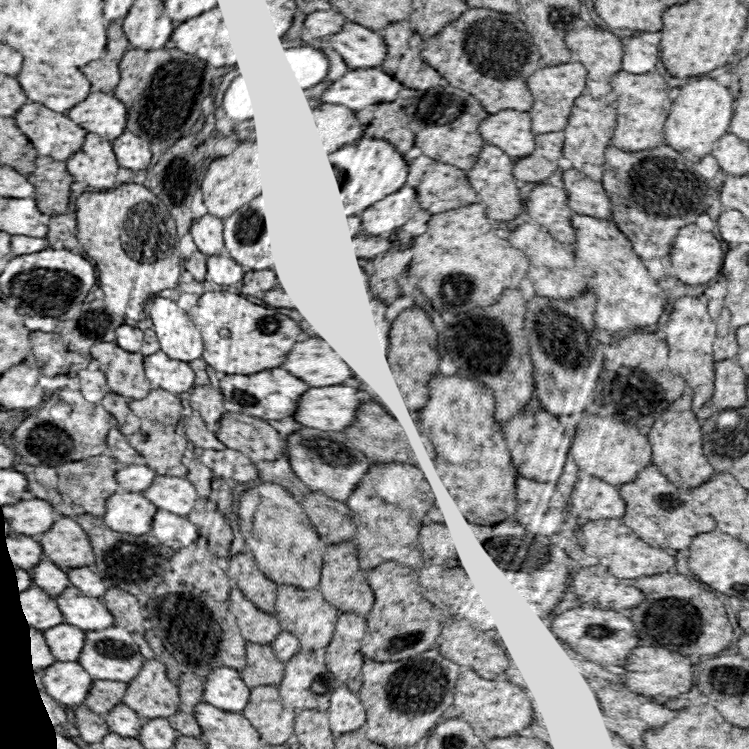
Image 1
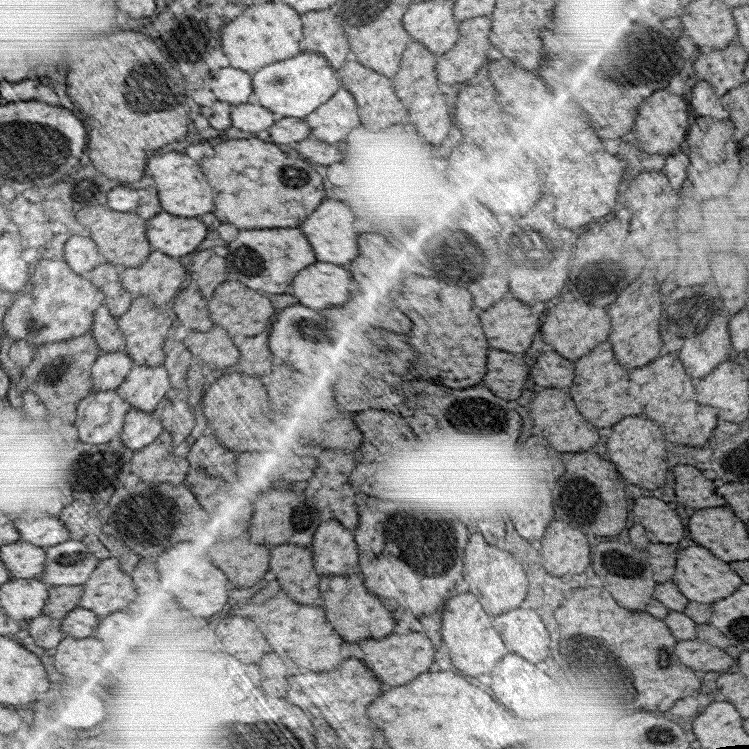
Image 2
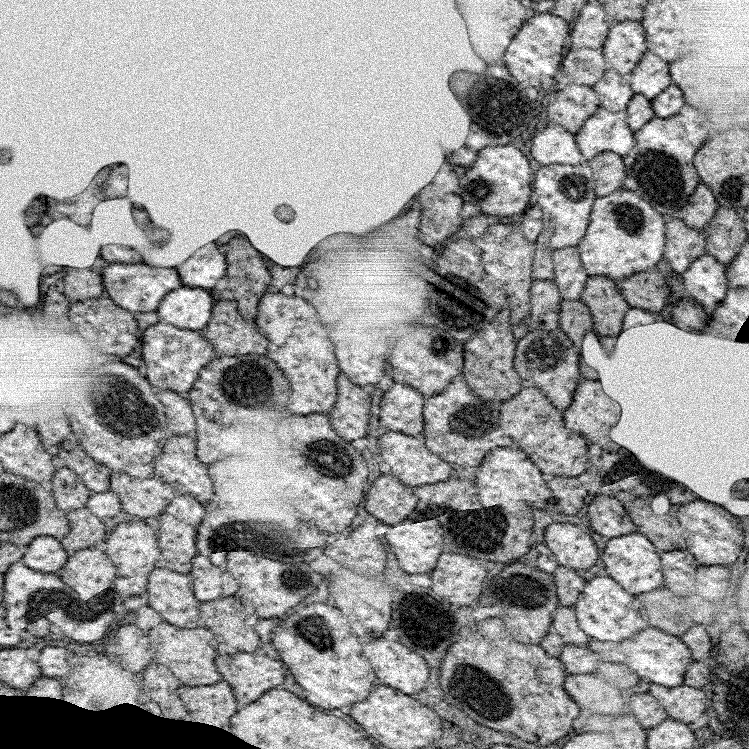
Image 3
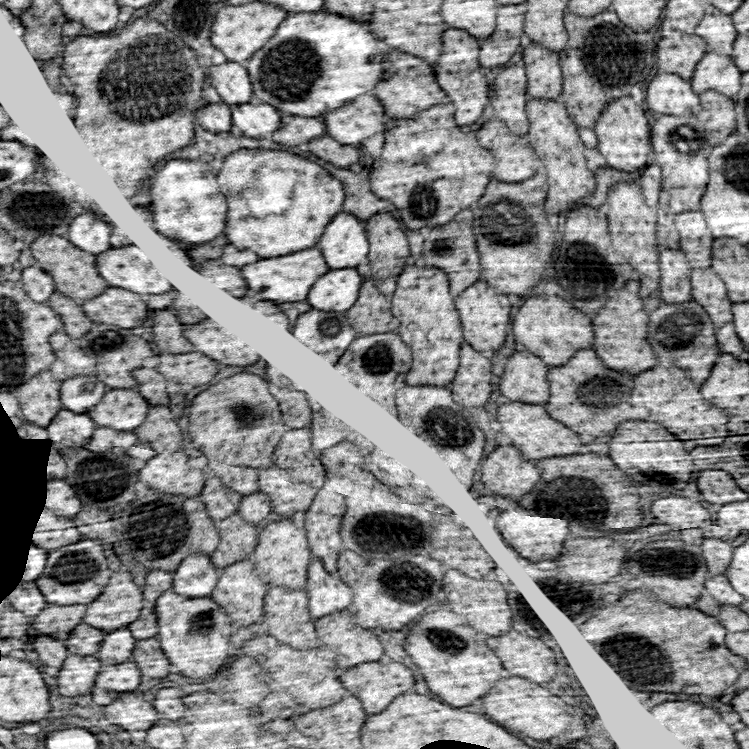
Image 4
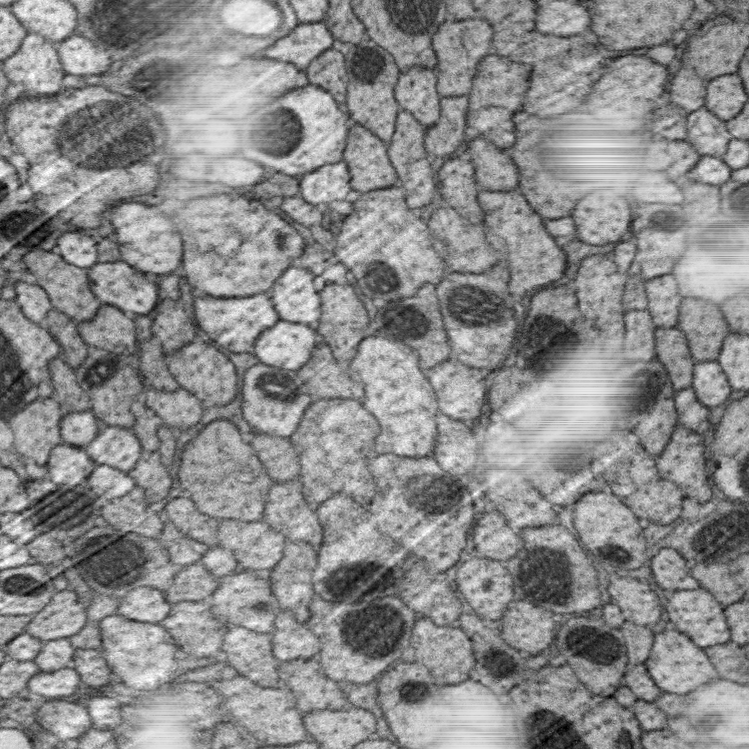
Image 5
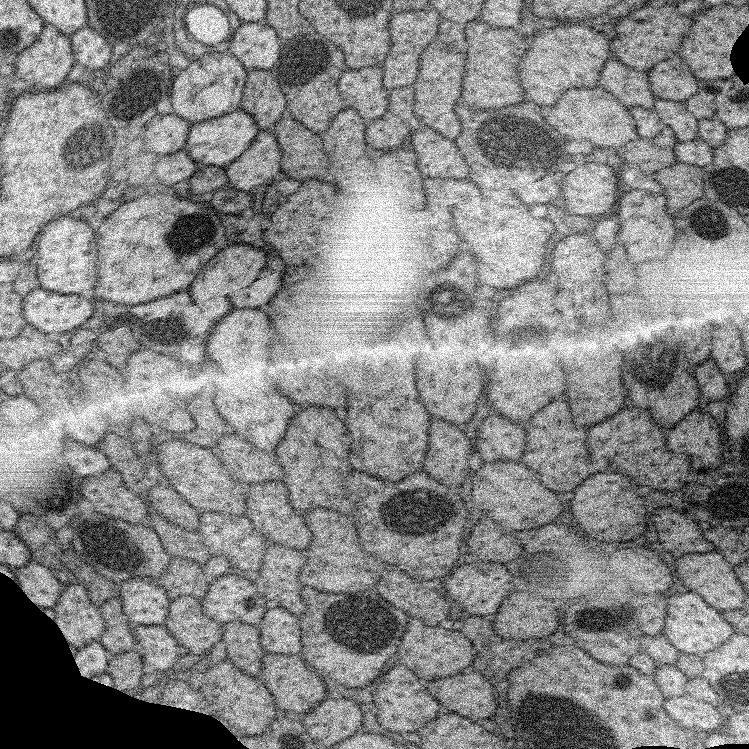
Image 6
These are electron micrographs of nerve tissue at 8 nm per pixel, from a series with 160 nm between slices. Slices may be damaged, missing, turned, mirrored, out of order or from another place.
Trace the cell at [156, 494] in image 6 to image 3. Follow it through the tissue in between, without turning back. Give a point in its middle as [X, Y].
[97, 478]

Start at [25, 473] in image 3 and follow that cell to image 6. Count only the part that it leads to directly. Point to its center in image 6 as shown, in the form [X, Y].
[110, 496]

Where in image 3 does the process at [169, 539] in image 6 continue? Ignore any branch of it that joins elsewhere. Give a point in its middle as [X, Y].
[70, 492]

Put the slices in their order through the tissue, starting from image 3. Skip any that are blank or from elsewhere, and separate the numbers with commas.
3, 4, 5, 1, 2, 6

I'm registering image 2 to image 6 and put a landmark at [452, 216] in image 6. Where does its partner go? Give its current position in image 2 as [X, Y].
[528, 155]

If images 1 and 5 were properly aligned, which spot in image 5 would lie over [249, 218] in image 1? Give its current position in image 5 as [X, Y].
[277, 122]

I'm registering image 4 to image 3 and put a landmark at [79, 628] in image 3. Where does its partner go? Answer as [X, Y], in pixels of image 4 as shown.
[191, 667]

